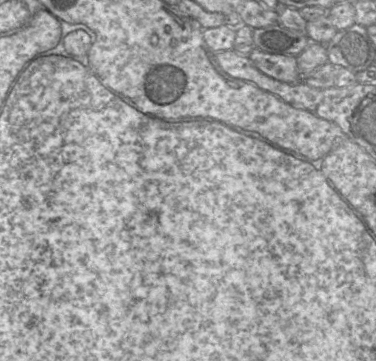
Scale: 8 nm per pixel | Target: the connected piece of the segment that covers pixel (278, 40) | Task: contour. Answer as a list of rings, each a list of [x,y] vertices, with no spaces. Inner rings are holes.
[[[280,24],[253,29],[256,48],[273,54],[298,56],[309,45],[306,33],[290,30]]]

